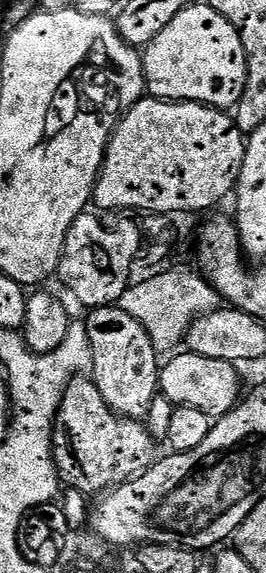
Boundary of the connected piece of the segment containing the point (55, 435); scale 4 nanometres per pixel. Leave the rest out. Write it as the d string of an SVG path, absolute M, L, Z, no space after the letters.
M77 375L66 387L56 425L52 429L52 454L61 482L85 495L103 495L145 473L158 460L158 442L143 420L120 417L106 403L88 375Z

